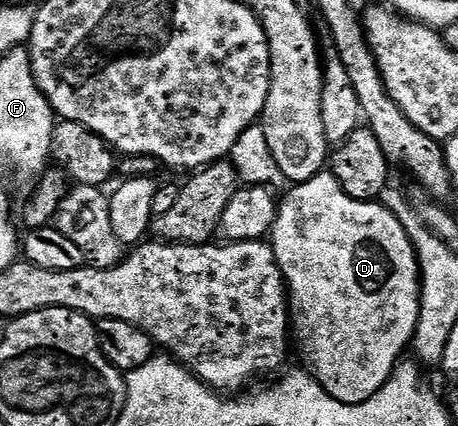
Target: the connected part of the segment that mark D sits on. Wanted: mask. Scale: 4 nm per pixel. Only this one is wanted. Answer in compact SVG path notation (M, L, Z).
M322 170L302 184L293 184L285 200L280 201L277 210L277 221L273 224L271 243L273 253L281 267L285 279L285 286L289 290L289 311L291 313L291 332L295 337L295 348L301 351L301 360L310 376L313 376L323 386L331 398L344 404L361 404L370 400L381 387L387 383L398 361L406 355L407 349L412 345L413 336L420 318L421 304L421 270L418 264L416 250L405 232L404 226L395 218L391 210L387 210L380 202L356 200L351 198L339 186L333 177L332 171Z

